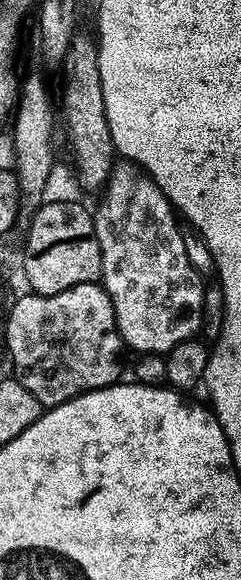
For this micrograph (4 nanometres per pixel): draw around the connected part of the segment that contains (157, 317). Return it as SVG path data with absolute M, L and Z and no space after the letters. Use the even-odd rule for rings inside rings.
M117 161L100 196L100 203L94 206L96 239L100 249L99 281L112 301L120 337L125 347L132 349L133 346L140 354L165 355L174 344L197 337L201 333L200 322L204 319L205 283L200 271L190 264L190 256L186 256L181 223L158 184L154 184L152 177L134 162Z

